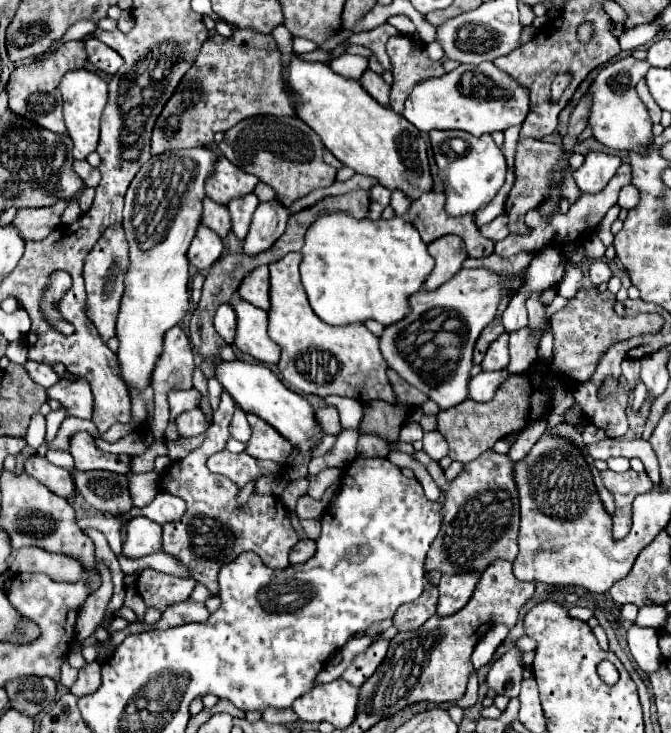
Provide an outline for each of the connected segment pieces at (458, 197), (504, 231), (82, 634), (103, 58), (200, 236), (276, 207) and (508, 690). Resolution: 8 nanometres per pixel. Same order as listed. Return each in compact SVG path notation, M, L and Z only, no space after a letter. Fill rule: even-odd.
M432 131L430 141L438 163L440 179L446 187L448 215L462 217L468 213L476 213L478 209L488 205L494 199L496 191L502 187L504 175L506 175L504 155L500 147L492 141L492 137L490 135L474 137L474 135L468 135L466 131ZM456 139L462 143L460 153L454 149L454 145L458 145Z
M498 215L492 223L488 225L482 225L480 227L480 233L488 239L494 239L494 241L502 241L508 237L508 217L506 215Z
M100 567L100 577L102 577L102 585L95 593L88 596L84 605L78 613L76 623L76 639L84 641L88 639L96 627L100 625L100 619L104 619L104 607L108 605L108 599L112 597L112 577L108 575L106 567Z
M92 37L86 39L86 53L88 53L88 61L96 69L110 73L110 75L114 75L120 69L120 65L124 63L122 57L114 49L108 49L104 43L100 43L98 39L92 39Z
M200 225L196 239L192 241L192 245L188 249L190 265L194 265L198 271L210 269L220 259L222 249L224 249L222 239L214 231L208 231L208 227Z
M262 203L258 205L248 237L244 239L244 255L254 257L268 251L284 233L288 221L288 209L280 203Z
M512 647L508 653L504 653L498 661L492 663L488 677L486 677L486 683L498 695L518 697L520 685L522 685L522 679L524 679L522 673L524 673L522 651L518 647Z

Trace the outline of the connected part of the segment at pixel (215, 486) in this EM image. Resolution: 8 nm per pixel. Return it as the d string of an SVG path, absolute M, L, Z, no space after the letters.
M224 391L222 399L220 399L220 407L212 413L212 427L208 429L204 443L196 451L190 451L184 459L174 461L170 465L170 469L160 475L160 483L158 483L160 491L166 491L166 493L176 495L176 497L186 501L186 513L178 521L170 521L170 523L162 525L162 551L172 555L172 557L176 557L178 561L182 561L182 565L188 567L190 577L196 579L198 583L206 585L212 595L218 593L218 579L216 577L218 577L218 571L224 565L224 561L232 561L240 553L252 551L270 569L284 569L284 567L290 565L288 563L290 549L298 543L298 535L292 529L292 523L290 523L290 517L288 517L288 509L284 507L284 503L278 497L256 497L256 493L254 493L254 497L248 497L248 501L242 507L236 507L236 497L240 493L240 487L236 483L232 483L228 477L224 477L224 475L210 473L208 467L206 467L206 459L216 451L216 425L230 425L234 409L236 407L234 407L232 397Z

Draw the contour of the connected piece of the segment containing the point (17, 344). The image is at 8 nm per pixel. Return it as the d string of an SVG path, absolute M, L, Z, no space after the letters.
M24 339L20 341L12 341L6 349L6 357L12 361L12 363L18 363L18 365L24 365L28 361L28 343Z

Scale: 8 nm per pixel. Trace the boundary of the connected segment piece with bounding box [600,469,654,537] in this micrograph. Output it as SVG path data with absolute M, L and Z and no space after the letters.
M610 469L602 471L602 483L604 487L614 495L616 511L612 515L612 533L616 535L628 535L632 527L632 501L636 495L648 491L654 483L646 473L636 473L632 469L624 473L614 473Z

